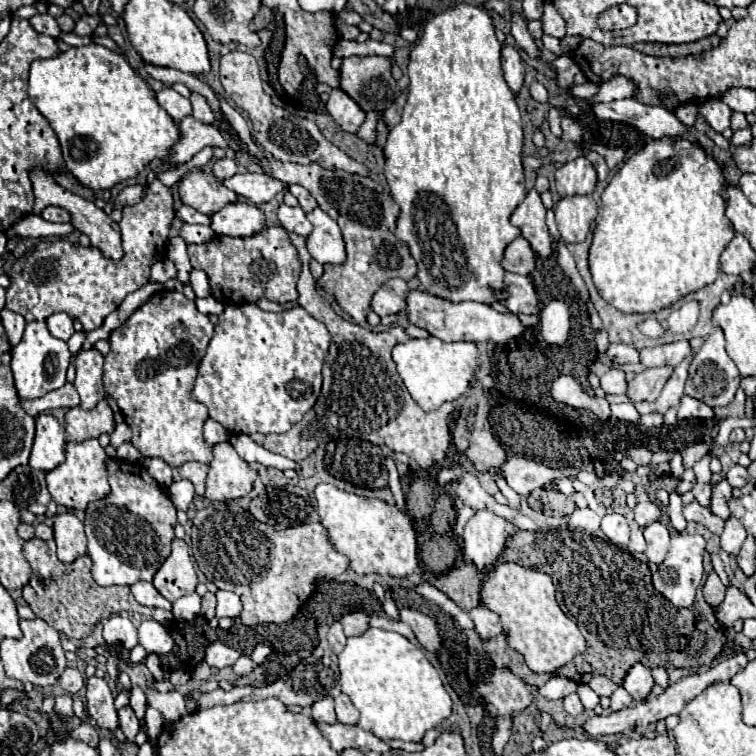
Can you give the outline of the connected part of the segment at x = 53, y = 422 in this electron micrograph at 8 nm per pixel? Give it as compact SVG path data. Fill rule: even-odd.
M50 413L36 417L36 437L30 453L30 465L40 471L52 471L64 461L66 433L64 425Z

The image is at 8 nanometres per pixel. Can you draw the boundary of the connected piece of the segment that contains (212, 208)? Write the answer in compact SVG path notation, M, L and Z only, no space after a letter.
M202 169L190 171L188 175L184 175L184 179L180 179L178 197L184 205L190 205L206 215L212 215L226 203L238 199L236 193L226 189L212 173L204 173Z

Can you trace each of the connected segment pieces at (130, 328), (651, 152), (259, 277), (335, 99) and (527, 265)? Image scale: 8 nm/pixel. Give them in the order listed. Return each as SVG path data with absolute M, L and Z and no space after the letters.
M156 291L136 313L118 329L110 333L110 353L104 363L104 389L120 407L124 421L132 427L132 445L144 457L158 457L172 467L180 467L184 461L212 461L212 447L204 441L202 427L208 419L208 411L202 403L188 397L194 385L200 359L206 345L214 335L214 325L200 313L194 301L186 299L178 291Z
M650 141L640 153L632 155L622 165L622 169L612 177L606 191L602 193L602 211L596 219L596 229L594 229L594 237L592 237L592 245L590 245L590 253L588 253L590 273L592 273L594 285L596 285L598 293L602 295L602 299L606 303L614 305L616 309L620 309L622 313L656 313L656 311L676 303L678 299L686 297L688 293L694 293L694 291L706 287L708 283L712 283L718 277L720 255L734 237L734 227L728 221L728 217L724 215L726 205L724 205L724 199L720 197L722 185L724 185L724 175L722 175L722 169L718 167L718 163L714 159L710 159L704 153L704 149L688 145L688 141L676 141L676 145L672 145L672 141Z
M264 227L250 237L220 237L204 245L188 245L188 257L194 269L202 269L208 275L212 297L224 305L254 303L262 297L276 303L296 301L296 281L300 275L300 261L294 245L288 241L288 233L282 227Z
M342 89L330 91L326 109L334 117L334 121L348 133L356 133L366 117L366 113L360 109L360 105Z
M516 237L504 251L504 257L500 261L504 271L518 273L518 275L530 275L534 271L534 251L528 245L524 237Z

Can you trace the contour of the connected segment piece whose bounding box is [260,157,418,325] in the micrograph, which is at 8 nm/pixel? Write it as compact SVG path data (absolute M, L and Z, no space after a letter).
M272 157L260 161L260 165L282 183L298 183L306 187L310 195L318 201L320 209L326 211L340 225L348 259L344 265L324 265L324 275L318 285L330 291L336 297L338 305L356 323L366 325L366 315L370 313L370 299L376 289L392 277L402 277L404 281L408 281L418 271L416 261L410 255L408 243L400 241L394 233L400 207L396 205L392 195L370 177L360 177L346 171L330 171L320 167L318 163L282 163Z

